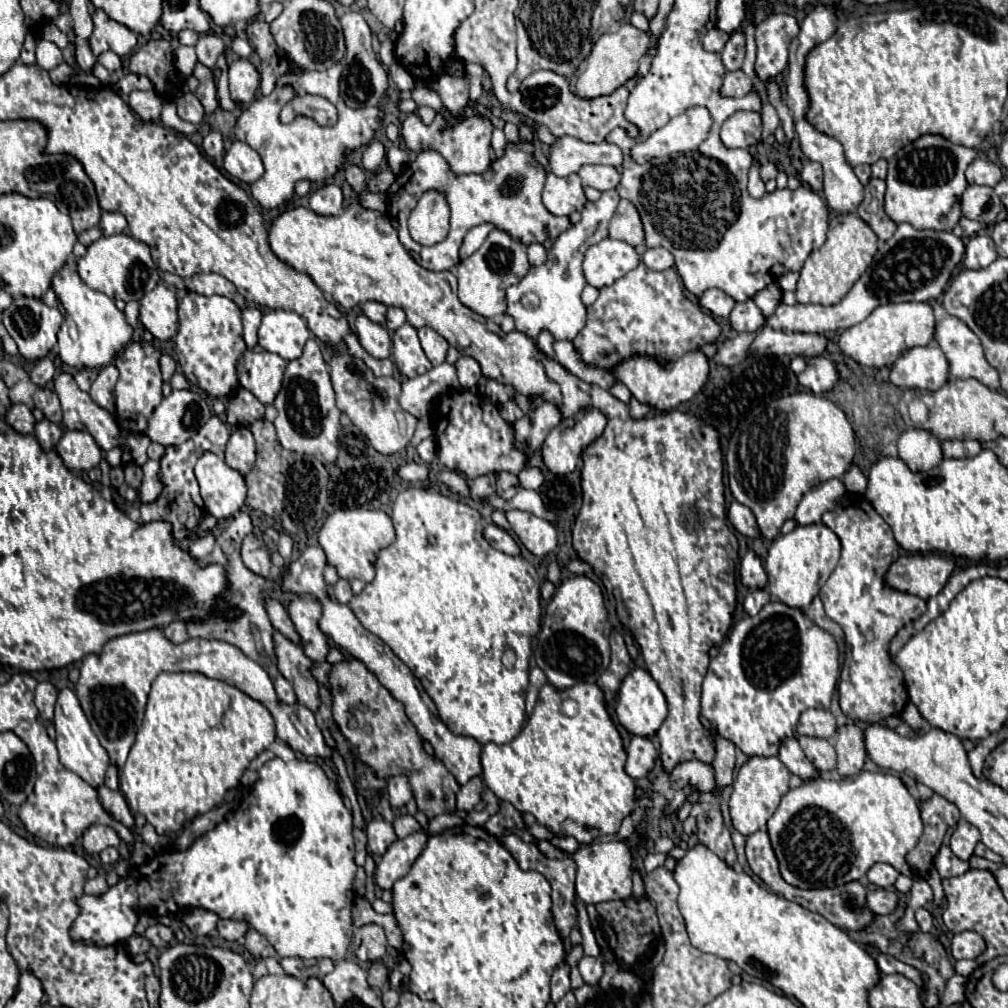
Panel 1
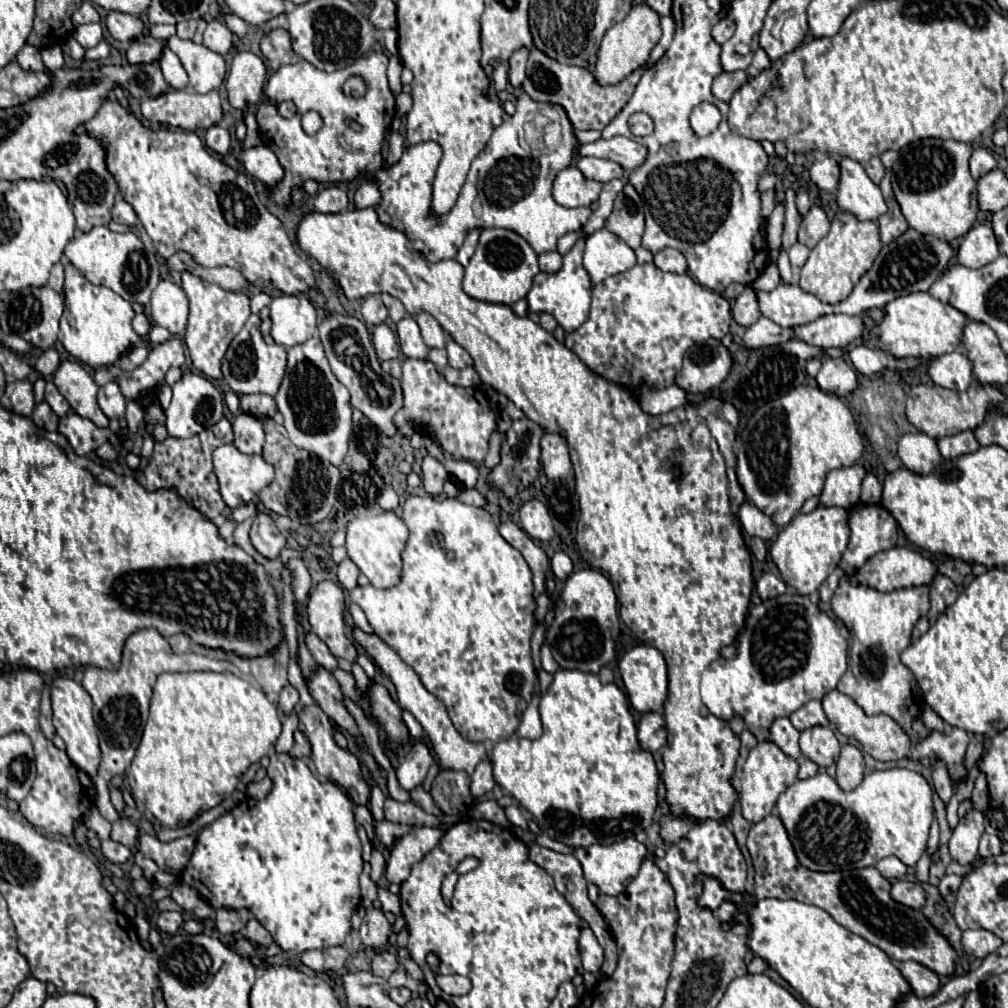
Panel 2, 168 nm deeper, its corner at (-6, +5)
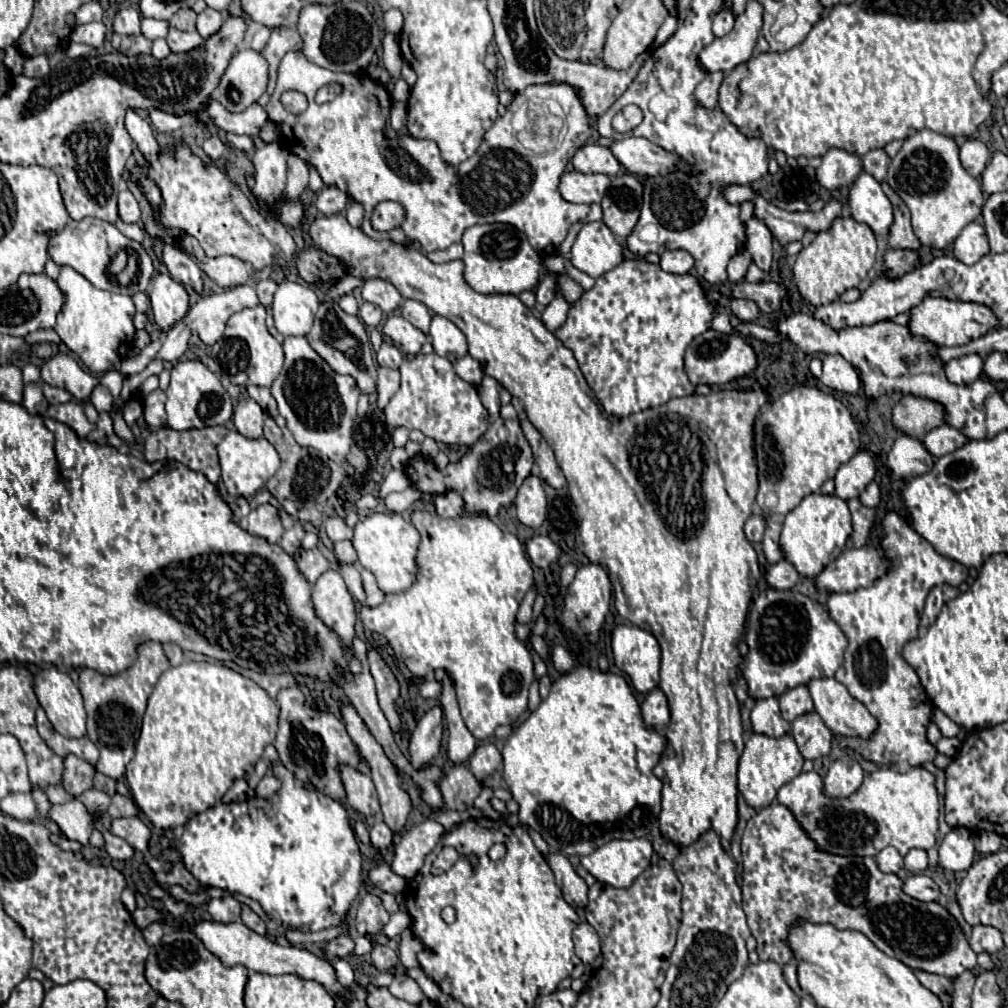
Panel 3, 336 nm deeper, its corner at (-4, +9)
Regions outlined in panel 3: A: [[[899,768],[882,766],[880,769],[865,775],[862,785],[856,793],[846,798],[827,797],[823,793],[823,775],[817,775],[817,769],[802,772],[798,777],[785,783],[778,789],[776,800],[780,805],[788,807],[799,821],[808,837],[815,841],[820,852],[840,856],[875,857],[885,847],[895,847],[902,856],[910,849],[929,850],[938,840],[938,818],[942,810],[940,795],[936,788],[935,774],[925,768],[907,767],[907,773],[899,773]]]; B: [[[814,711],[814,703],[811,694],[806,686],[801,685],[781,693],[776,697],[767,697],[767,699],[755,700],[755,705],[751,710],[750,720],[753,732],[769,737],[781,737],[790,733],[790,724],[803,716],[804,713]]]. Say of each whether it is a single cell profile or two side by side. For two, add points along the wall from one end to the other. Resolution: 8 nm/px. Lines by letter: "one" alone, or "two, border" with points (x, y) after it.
A: one
B: two, border (777, 696), (776, 699), (781, 715), (790, 723)

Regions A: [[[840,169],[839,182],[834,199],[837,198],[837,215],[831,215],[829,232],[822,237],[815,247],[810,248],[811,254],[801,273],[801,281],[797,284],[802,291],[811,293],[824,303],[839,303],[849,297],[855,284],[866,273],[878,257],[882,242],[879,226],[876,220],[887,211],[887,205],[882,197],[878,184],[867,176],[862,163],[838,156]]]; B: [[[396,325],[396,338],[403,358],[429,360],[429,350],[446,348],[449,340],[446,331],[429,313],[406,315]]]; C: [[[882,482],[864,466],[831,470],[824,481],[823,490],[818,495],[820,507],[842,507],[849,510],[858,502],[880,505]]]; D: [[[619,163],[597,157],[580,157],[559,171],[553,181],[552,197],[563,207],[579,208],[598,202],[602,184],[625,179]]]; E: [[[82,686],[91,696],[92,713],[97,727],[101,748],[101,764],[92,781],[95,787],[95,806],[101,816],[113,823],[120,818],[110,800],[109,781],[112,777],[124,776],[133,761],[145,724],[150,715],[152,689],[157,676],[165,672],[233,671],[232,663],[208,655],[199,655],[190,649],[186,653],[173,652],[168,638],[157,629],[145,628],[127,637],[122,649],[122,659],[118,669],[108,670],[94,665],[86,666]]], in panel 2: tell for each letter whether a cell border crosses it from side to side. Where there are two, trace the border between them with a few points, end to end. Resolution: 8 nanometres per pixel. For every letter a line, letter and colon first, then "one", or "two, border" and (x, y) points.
A: two, border (839, 210), (852, 212), (861, 220), (870, 219), (875, 221)
B: two, border (414, 316), (413, 318), (418, 325), (422, 340), (430, 348)
C: two, border (868, 472), (860, 482), (860, 501)
D: two, border (575, 163), (578, 170), (584, 176), (602, 183)
E: one

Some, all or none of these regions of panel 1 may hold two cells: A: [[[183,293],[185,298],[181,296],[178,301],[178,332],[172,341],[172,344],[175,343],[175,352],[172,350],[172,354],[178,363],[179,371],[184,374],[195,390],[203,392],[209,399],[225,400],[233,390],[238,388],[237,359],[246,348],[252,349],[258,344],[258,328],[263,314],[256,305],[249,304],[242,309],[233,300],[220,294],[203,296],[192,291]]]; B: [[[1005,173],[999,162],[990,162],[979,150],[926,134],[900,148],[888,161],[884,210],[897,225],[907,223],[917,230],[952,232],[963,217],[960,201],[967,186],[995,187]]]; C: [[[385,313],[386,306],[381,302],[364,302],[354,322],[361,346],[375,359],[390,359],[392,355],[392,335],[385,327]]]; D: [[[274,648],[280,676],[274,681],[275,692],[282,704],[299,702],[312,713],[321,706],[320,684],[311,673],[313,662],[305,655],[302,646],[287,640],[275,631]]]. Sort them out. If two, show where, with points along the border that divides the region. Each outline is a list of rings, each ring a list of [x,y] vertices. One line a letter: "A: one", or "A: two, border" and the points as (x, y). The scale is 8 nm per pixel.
A: two, border (242, 309), (241, 327), (246, 347)
B: two, border (979, 154), (966, 167), (964, 172), (968, 184)
C: two, border (360, 312), (372, 321), (384, 326)
D: two, border (280, 676), (282, 675), (290, 683), (298, 701)

